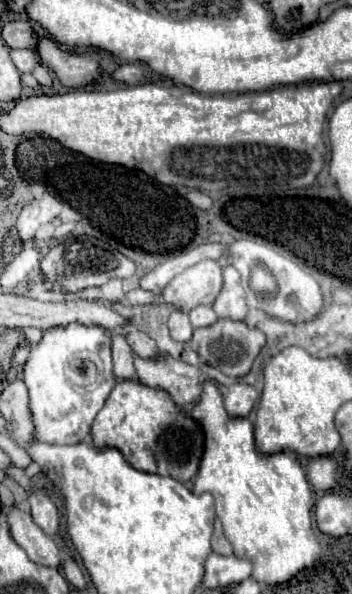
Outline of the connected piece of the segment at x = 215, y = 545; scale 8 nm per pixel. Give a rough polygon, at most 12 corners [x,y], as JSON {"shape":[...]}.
{"shape":[[214,523],[212,549],[232,555],[232,545],[222,533],[222,523]]}

